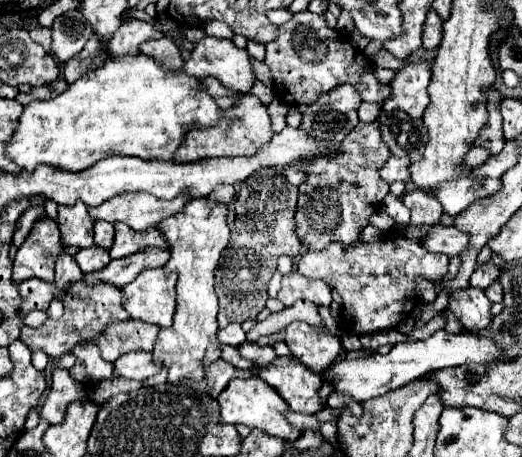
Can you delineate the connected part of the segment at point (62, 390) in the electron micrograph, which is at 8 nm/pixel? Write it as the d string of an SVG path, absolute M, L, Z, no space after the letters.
M58 369L52 375L50 393L46 395L44 405L40 407L40 419L48 421L50 425L60 425L66 415L68 403L84 399L84 387L76 383L66 369Z

